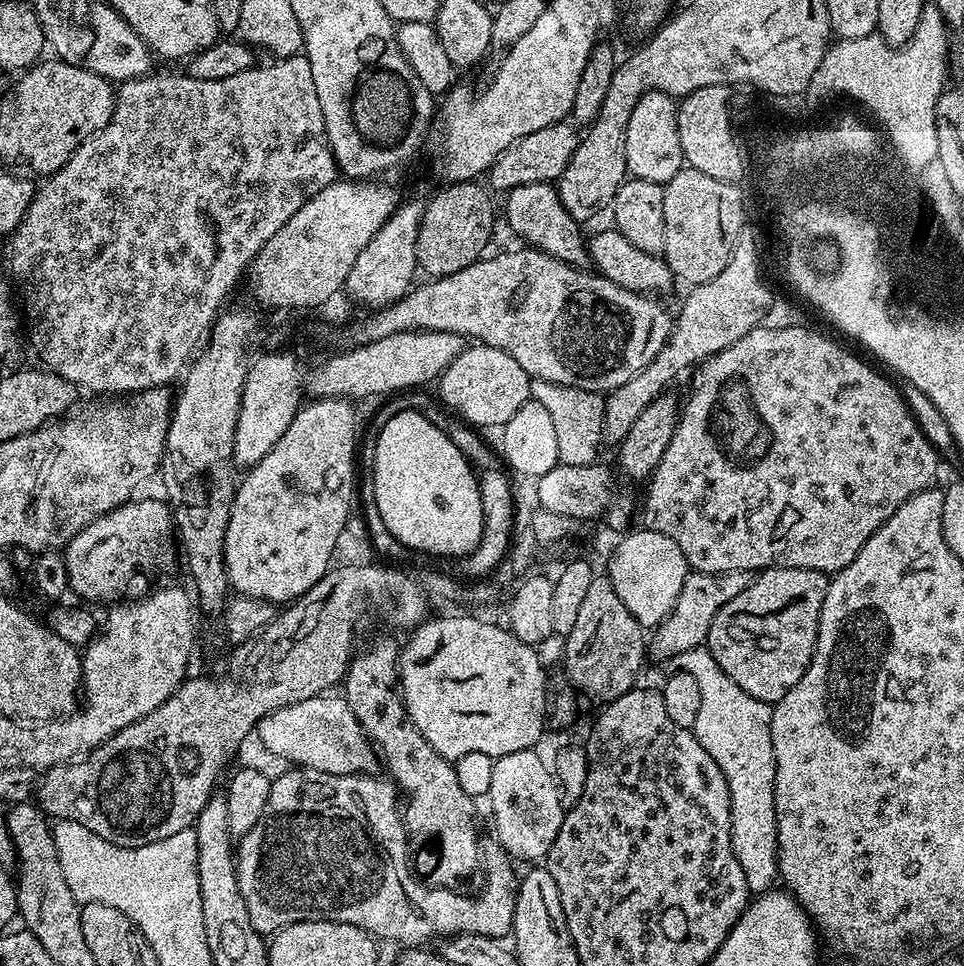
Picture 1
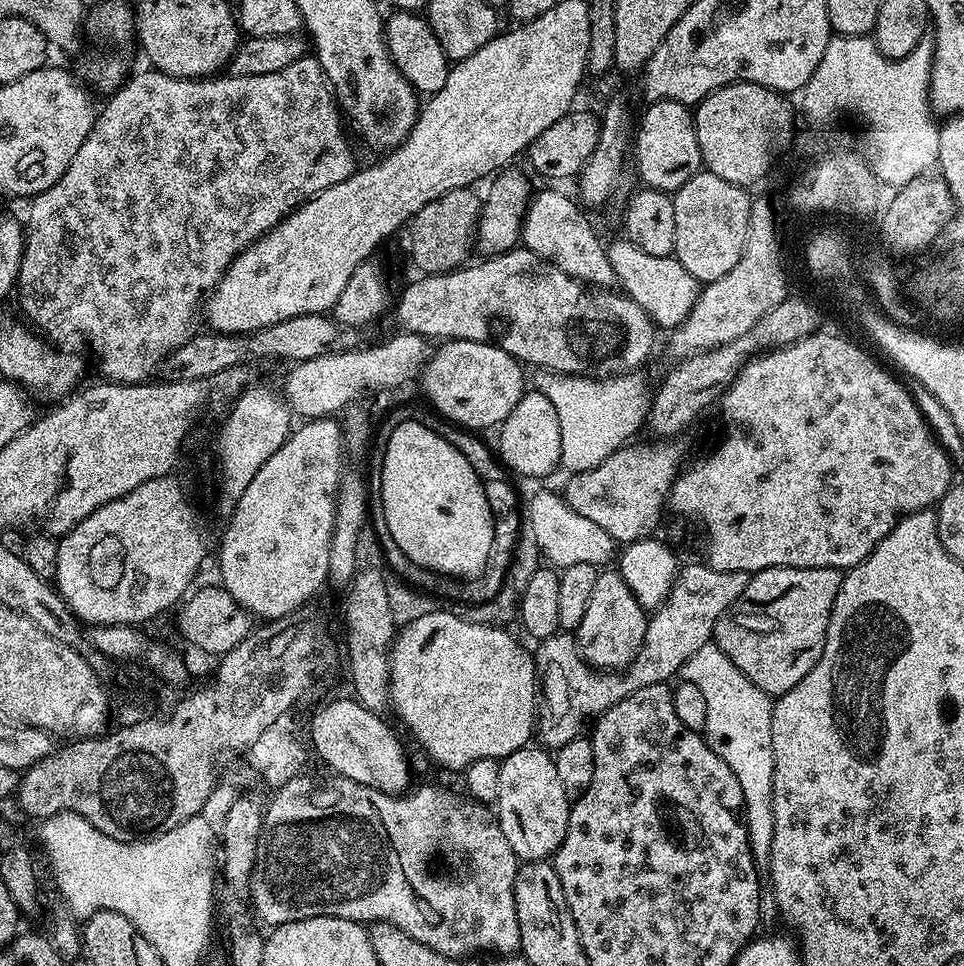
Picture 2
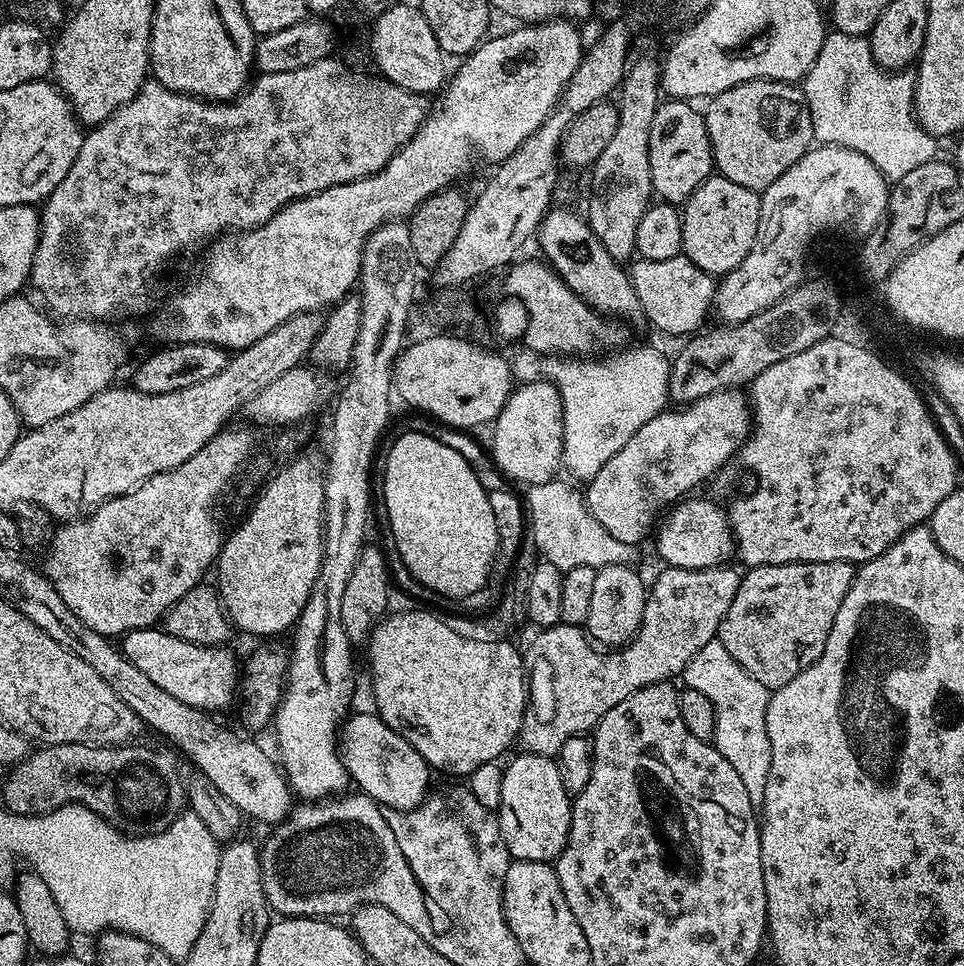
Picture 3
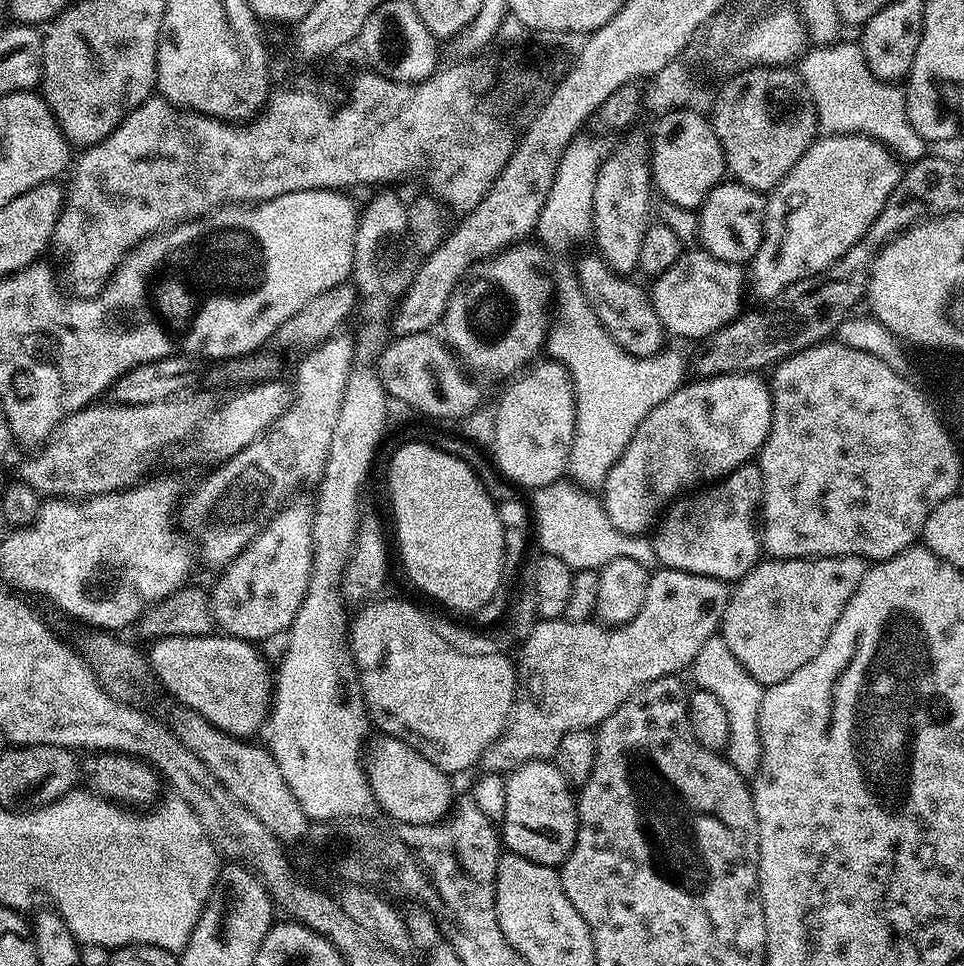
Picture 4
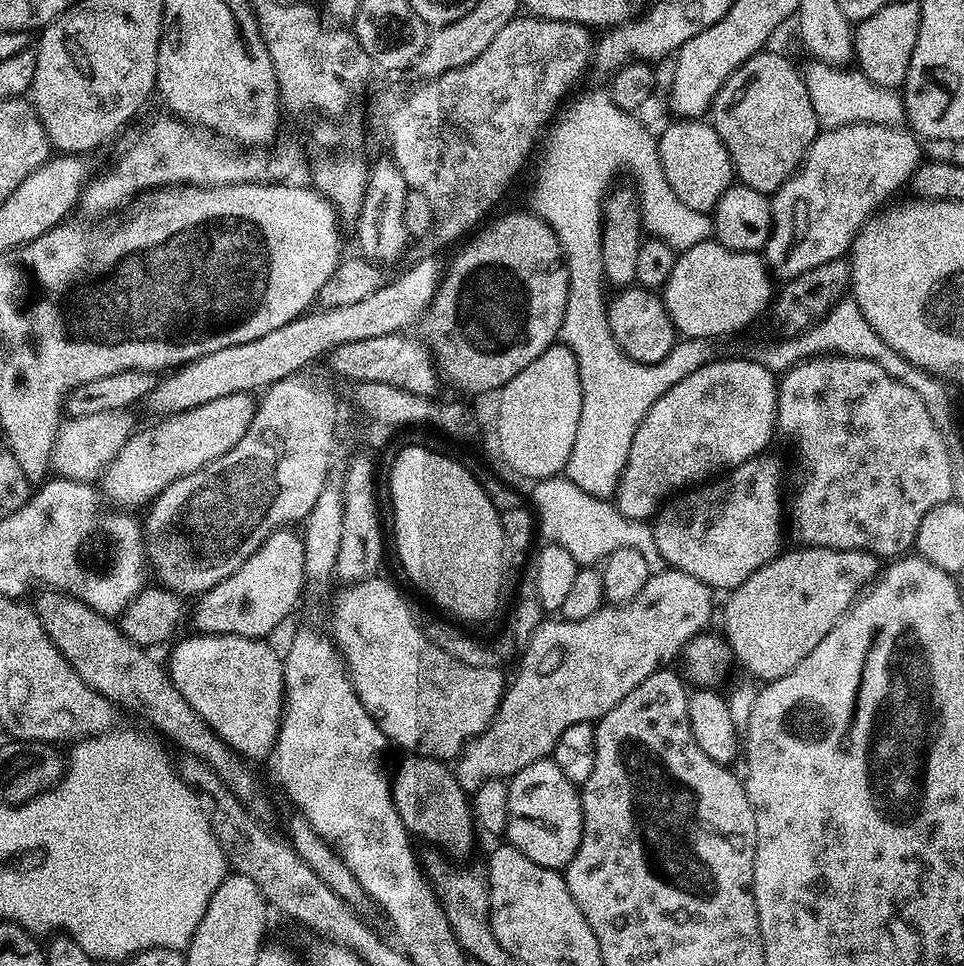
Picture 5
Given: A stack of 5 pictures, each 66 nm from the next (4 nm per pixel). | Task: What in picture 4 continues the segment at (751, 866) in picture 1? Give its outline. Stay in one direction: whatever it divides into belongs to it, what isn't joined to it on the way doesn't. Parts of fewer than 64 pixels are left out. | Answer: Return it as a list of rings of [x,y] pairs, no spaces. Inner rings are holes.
[[[717,634],[698,650],[690,669],[693,685],[696,688],[706,690],[722,702],[726,709],[726,719],[730,724],[730,736],[728,738],[728,747],[726,749],[726,759],[746,778],[755,776],[760,765],[760,756],[762,746],[760,745],[760,735],[758,734],[758,709],[762,707],[762,698],[764,697],[765,685],[759,684],[730,654],[730,646],[726,646],[723,636]]]

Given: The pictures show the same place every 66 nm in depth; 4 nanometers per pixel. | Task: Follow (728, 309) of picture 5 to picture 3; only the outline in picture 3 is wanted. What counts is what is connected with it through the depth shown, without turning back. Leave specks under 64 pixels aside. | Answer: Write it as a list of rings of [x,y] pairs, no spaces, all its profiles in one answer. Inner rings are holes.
[[[685,254],[666,258],[666,262],[633,259],[630,275],[634,292],[644,310],[647,323],[668,336],[696,334],[705,327],[704,319],[716,303],[717,277],[704,272]]]

